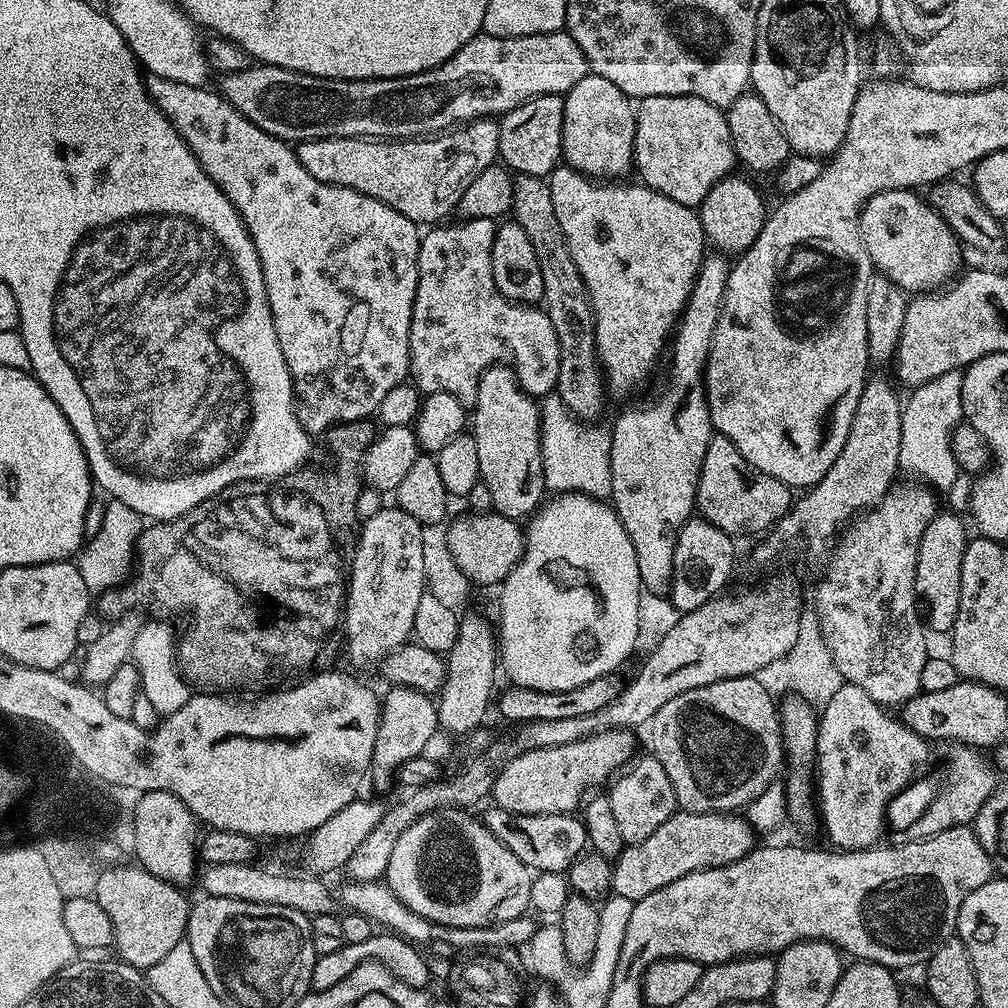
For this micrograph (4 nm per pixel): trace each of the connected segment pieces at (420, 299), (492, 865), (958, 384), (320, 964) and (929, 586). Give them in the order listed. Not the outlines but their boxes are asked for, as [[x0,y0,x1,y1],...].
[[408,218,552,406],[384,808,533,928],[900,371,964,490],[311,932,430,992],[916,511,970,633]]

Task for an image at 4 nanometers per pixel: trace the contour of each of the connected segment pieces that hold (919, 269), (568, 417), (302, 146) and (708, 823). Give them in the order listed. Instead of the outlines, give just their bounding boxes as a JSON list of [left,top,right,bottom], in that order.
[[860,190,962,294],[540,395,611,498],[295,118,500,226],[612,810,758,901]]

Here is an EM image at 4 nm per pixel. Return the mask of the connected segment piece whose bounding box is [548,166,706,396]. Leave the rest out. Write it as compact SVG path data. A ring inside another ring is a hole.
M557 166L550 173L548 185L550 186L550 198L554 198L554 214L558 214L558 226L562 226L562 234L566 238L566 246L570 246L570 258L574 258L574 266L582 274L586 282L588 297L592 303L592 313L596 323L596 355L598 363L604 370L604 379L609 393L616 396L628 396L639 384L648 380L652 367L660 360L660 355L665 355L666 345L673 335L674 329L684 314L684 308L688 305L688 299L692 293L694 282L700 273L700 263L706 255L706 241L700 213L696 208L688 208L682 202L674 202L674 198L666 198L666 194L658 194L653 188L644 187L643 183L624 184L628 182L601 182L595 178L583 176L573 168Z

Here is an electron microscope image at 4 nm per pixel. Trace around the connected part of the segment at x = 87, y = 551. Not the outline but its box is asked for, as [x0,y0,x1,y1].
[74,499,145,594]

